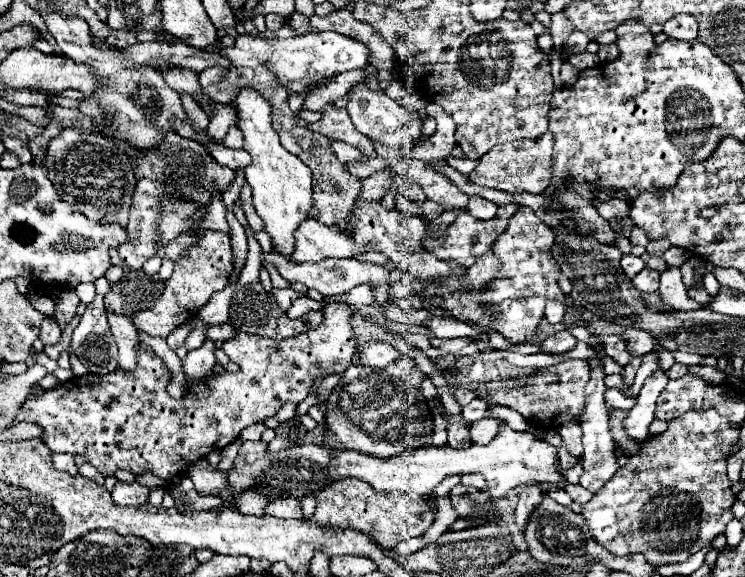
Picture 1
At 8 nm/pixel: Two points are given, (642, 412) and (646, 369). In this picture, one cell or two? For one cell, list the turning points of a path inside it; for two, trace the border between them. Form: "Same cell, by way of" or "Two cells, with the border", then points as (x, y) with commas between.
Two cells, with the border (636, 398), (638, 394), (640, 394), (640, 390), (642, 390), (642, 386), (644, 386), (646, 378), (654, 374), (654, 372), (658, 370), (659, 365)

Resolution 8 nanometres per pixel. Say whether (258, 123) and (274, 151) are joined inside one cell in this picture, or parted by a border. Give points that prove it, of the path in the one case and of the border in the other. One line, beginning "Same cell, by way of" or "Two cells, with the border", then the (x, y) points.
Same cell, by way of (270, 135)

